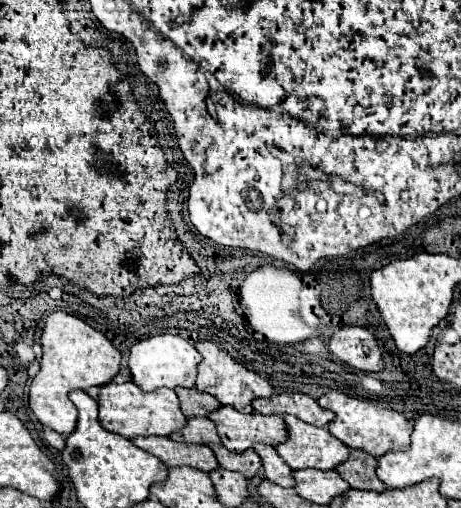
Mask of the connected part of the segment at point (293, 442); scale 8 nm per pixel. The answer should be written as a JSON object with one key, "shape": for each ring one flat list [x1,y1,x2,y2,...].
{"shape":[[281,415,289,427,289,439,277,445,277,453,291,469,335,469,349,459,349,447,333,437,325,427,299,421,293,415]]}

